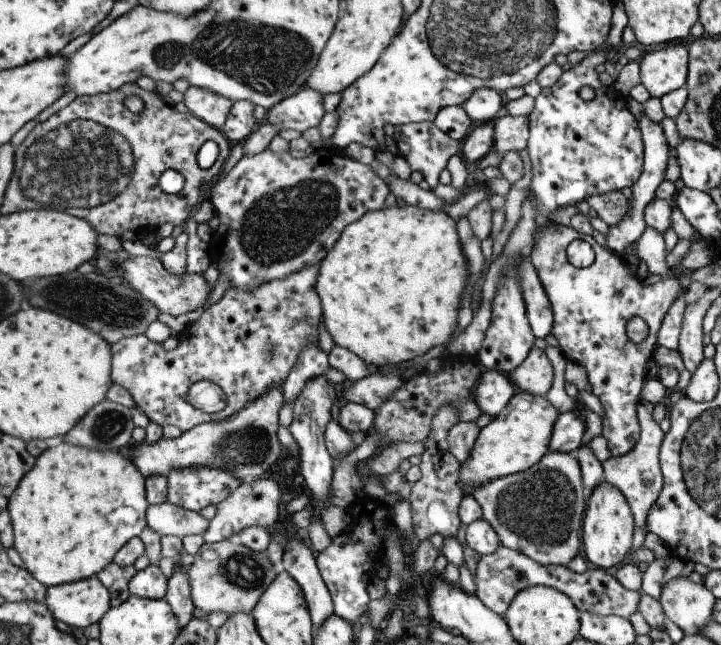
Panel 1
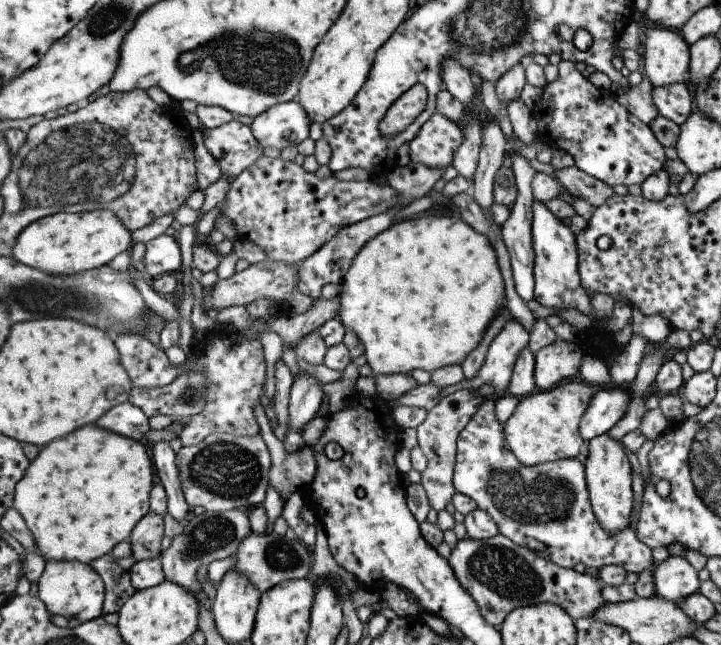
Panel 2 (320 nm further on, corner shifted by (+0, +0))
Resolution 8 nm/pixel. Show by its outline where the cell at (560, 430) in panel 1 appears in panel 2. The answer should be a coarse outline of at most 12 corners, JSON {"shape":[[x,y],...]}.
{"shape":[[626,388],[596,389],[578,424],[588,441],[626,413]]}

